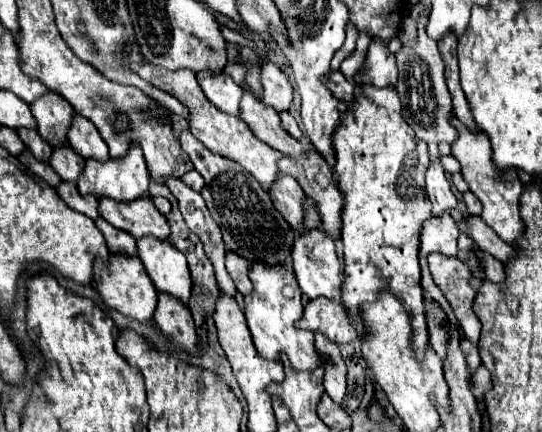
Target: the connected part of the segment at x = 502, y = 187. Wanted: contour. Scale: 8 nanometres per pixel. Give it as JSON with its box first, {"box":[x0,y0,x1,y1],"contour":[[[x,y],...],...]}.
{"box":[450,115,524,245],"contour":[[[452,115],[450,121],[458,129],[458,139],[452,143],[452,155],[458,159],[458,163],[462,167],[460,173],[464,177],[464,181],[468,183],[470,191],[478,197],[478,201],[484,207],[484,211],[482,211],[480,217],[496,231],[498,237],[502,237],[502,241],[514,245],[514,241],[524,231],[524,223],[520,219],[520,193],[522,193],[524,185],[518,179],[516,169],[498,169],[494,165],[490,139],[486,137],[486,133],[480,127],[474,133],[460,119],[456,119],[454,115]]]}

